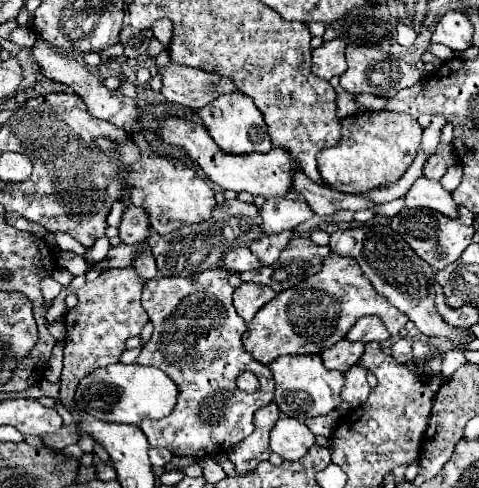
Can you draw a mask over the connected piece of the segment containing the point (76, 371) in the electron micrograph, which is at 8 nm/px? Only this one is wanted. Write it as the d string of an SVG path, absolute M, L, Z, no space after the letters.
M134 266L104 270L94 282L86 282L76 290L78 304L66 314L66 346L64 346L64 370L60 380L60 398L66 408L78 410L74 402L74 392L78 382L100 366L118 362L125 351L126 338L142 332L148 316L142 308L140 296L144 288L144 278L138 276Z

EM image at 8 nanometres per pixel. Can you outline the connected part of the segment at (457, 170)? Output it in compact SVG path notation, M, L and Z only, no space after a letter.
M458 162L458 164L454 164L454 166L450 166L450 168L446 170L446 174L442 176L440 184L444 186L444 190L452 192L452 190L460 184L460 180L462 180L462 164Z

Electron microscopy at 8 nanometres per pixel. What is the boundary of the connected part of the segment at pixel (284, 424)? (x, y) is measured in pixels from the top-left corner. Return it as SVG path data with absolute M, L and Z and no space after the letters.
M280 418L270 432L270 448L284 460L296 462L302 460L310 446L314 444L314 434L306 428L304 422L296 418Z

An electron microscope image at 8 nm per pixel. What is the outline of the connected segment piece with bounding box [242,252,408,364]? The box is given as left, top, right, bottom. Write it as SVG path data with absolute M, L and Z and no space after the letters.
M332 252L318 274L280 292L272 304L262 308L256 314L256 320L248 322L242 342L246 352L262 364L270 364L286 354L320 354L342 340L362 316L378 316L392 336L408 322L408 316L392 308L392 304L372 288L354 258L344 258Z

